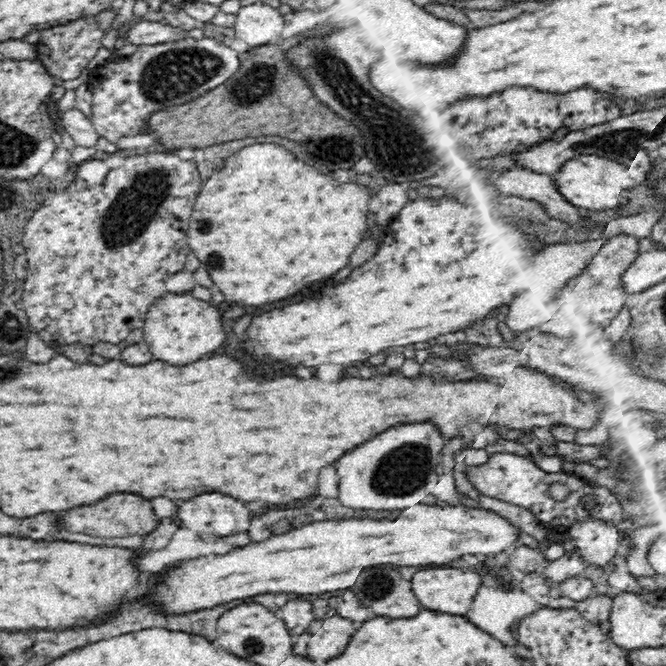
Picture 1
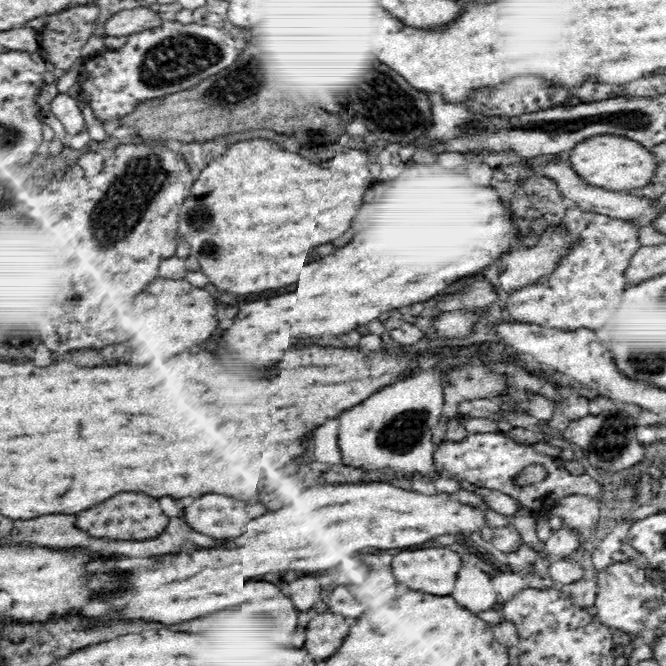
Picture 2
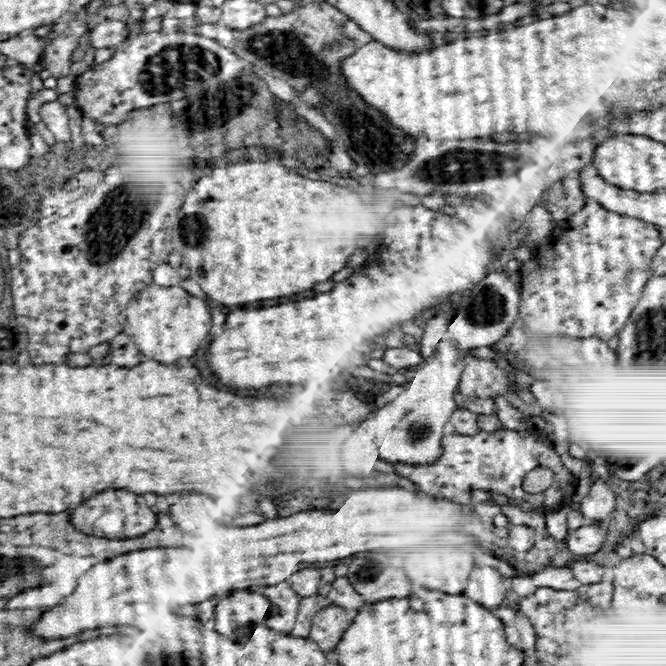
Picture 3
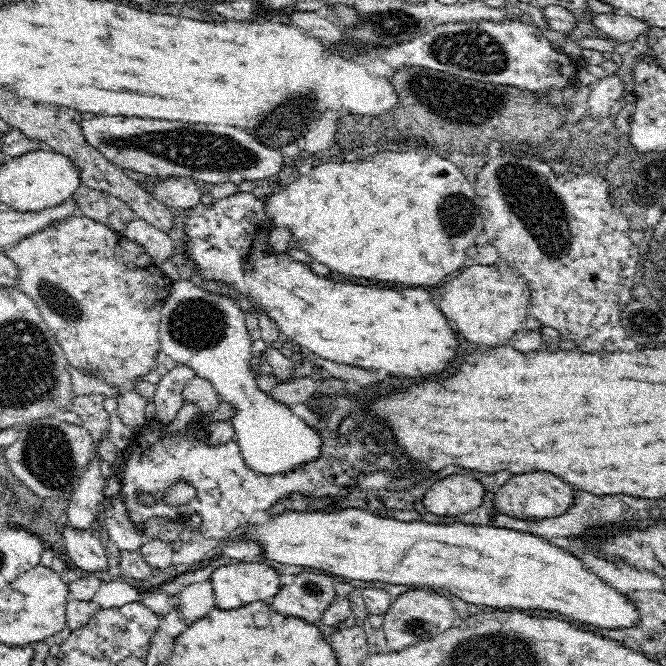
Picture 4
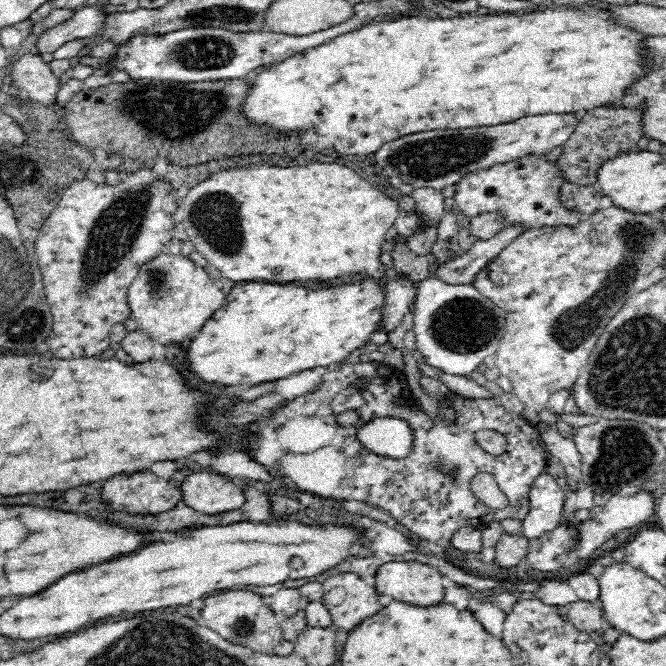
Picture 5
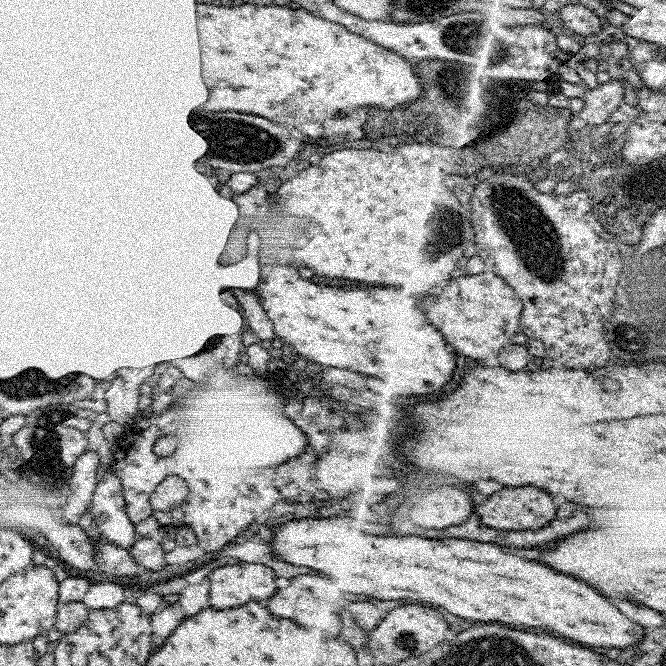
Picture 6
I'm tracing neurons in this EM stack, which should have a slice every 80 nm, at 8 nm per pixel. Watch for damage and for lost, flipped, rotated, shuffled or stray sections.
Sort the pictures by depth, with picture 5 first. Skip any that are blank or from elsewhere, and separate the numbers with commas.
5, 6, 4, 3, 2, 1

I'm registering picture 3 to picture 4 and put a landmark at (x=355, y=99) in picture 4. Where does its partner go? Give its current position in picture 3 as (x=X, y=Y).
(x=297, y=117)

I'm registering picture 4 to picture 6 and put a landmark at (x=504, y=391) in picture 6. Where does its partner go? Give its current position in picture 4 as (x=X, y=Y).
(x=516, y=377)

